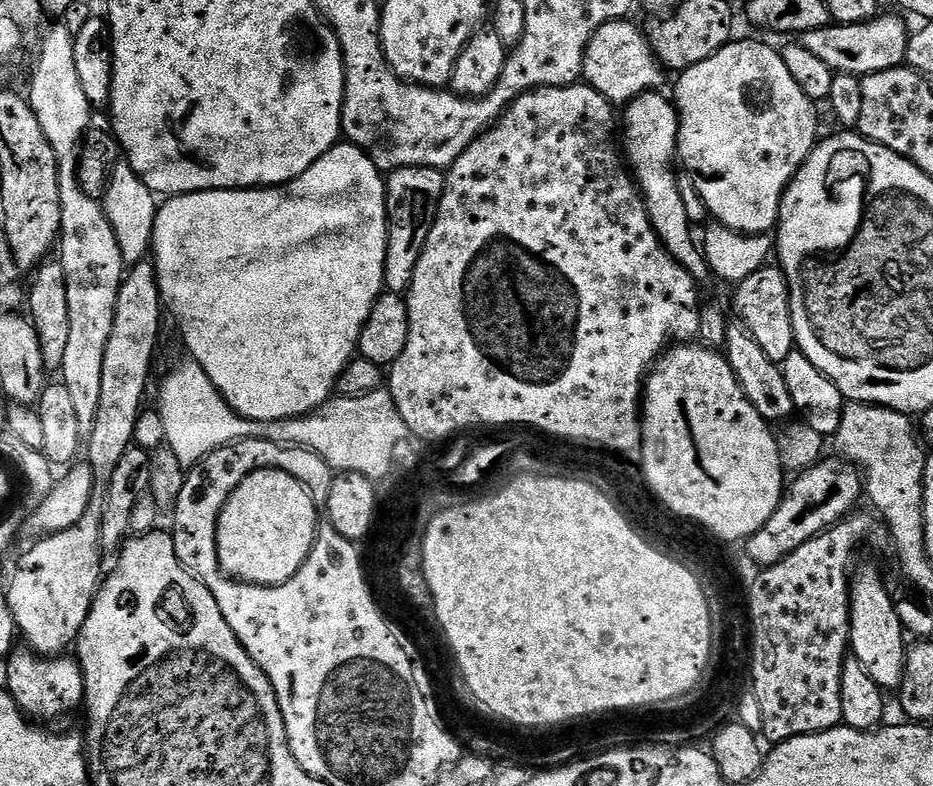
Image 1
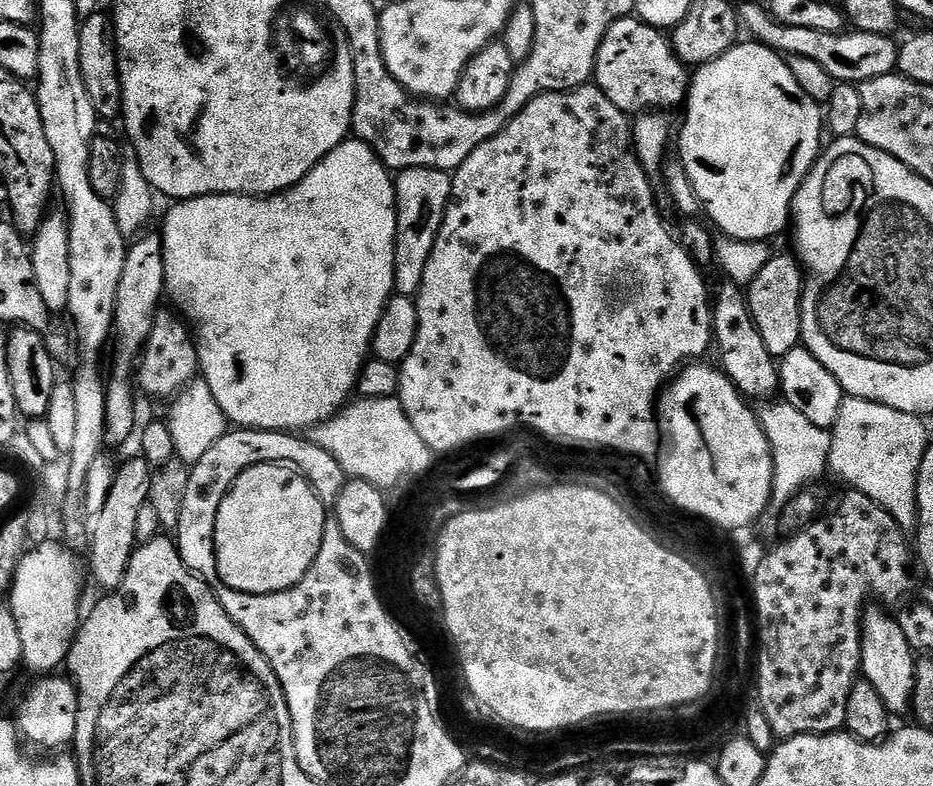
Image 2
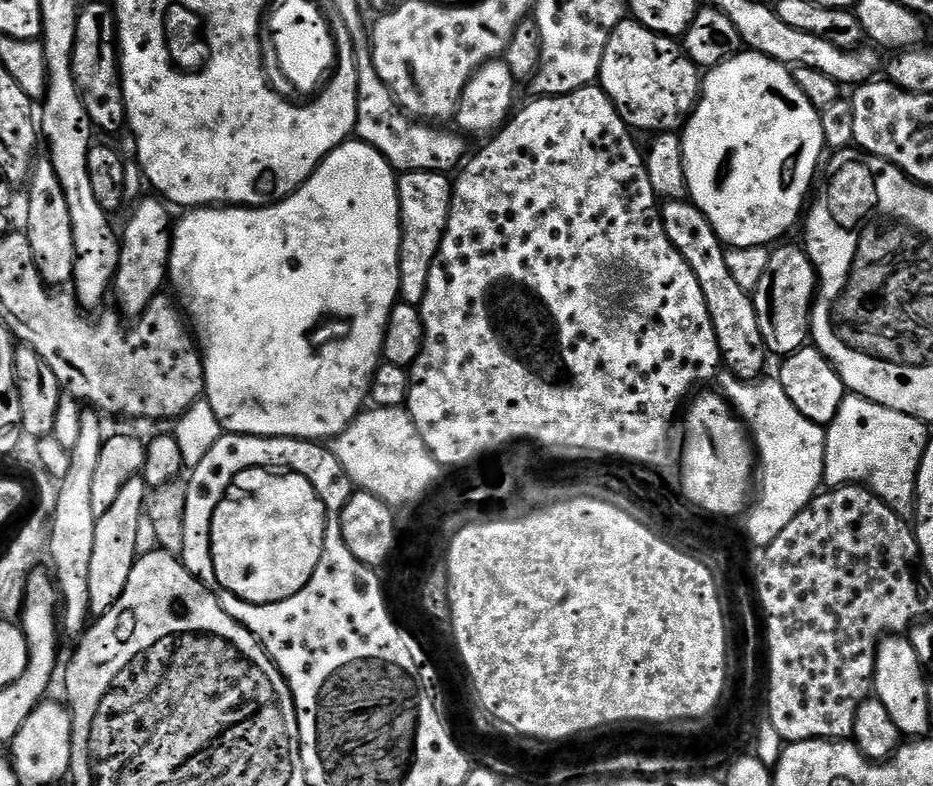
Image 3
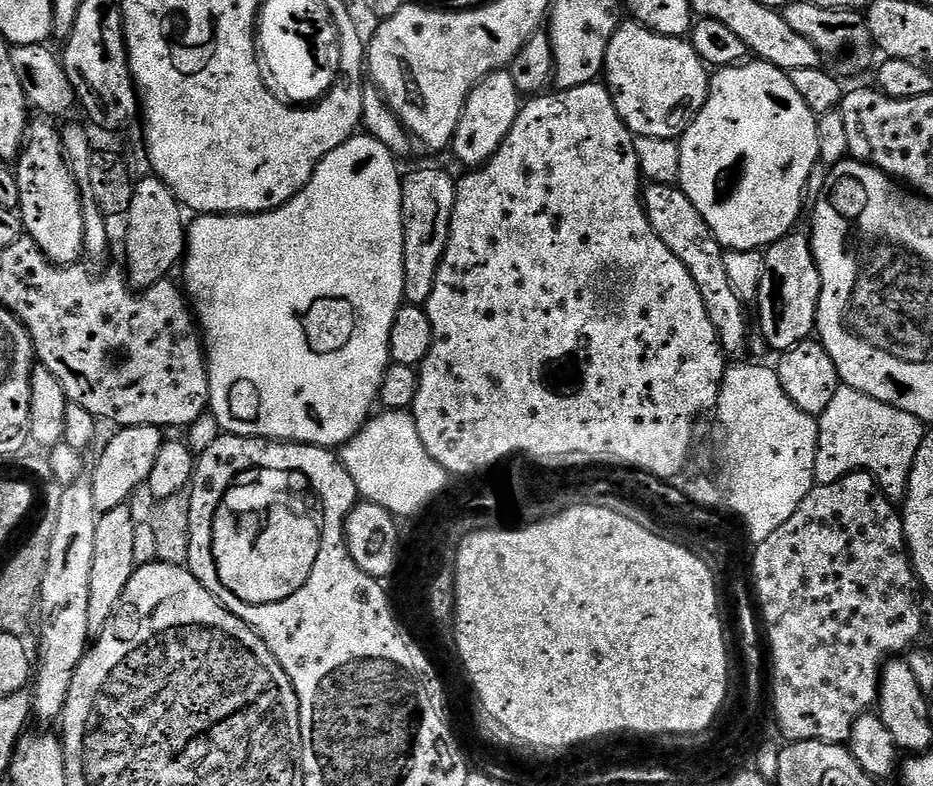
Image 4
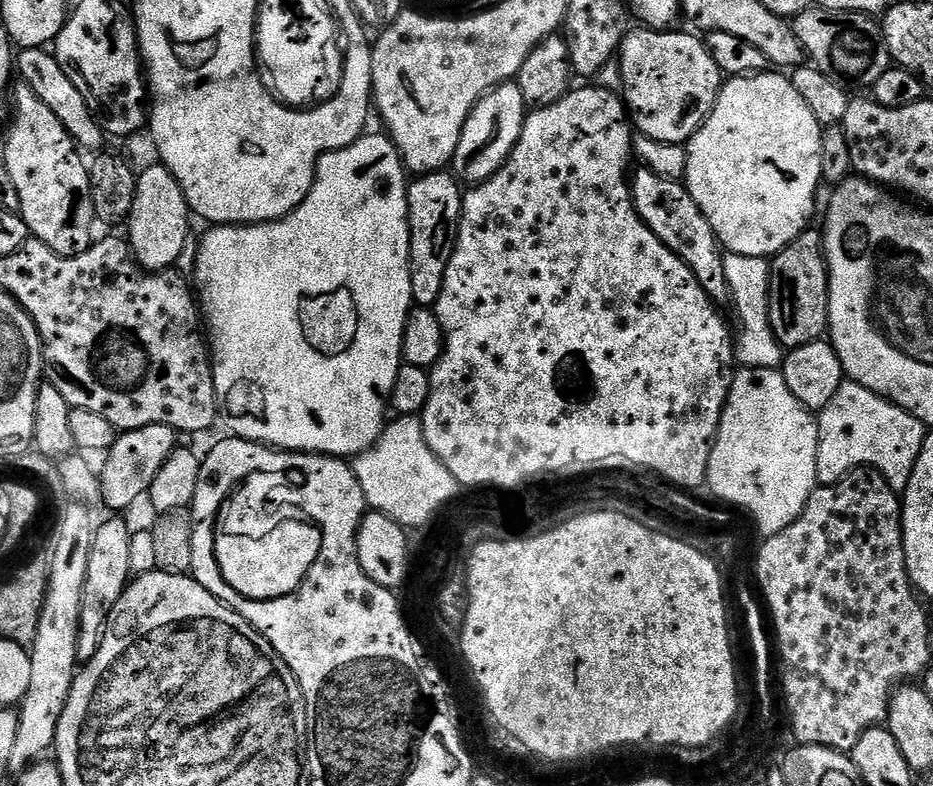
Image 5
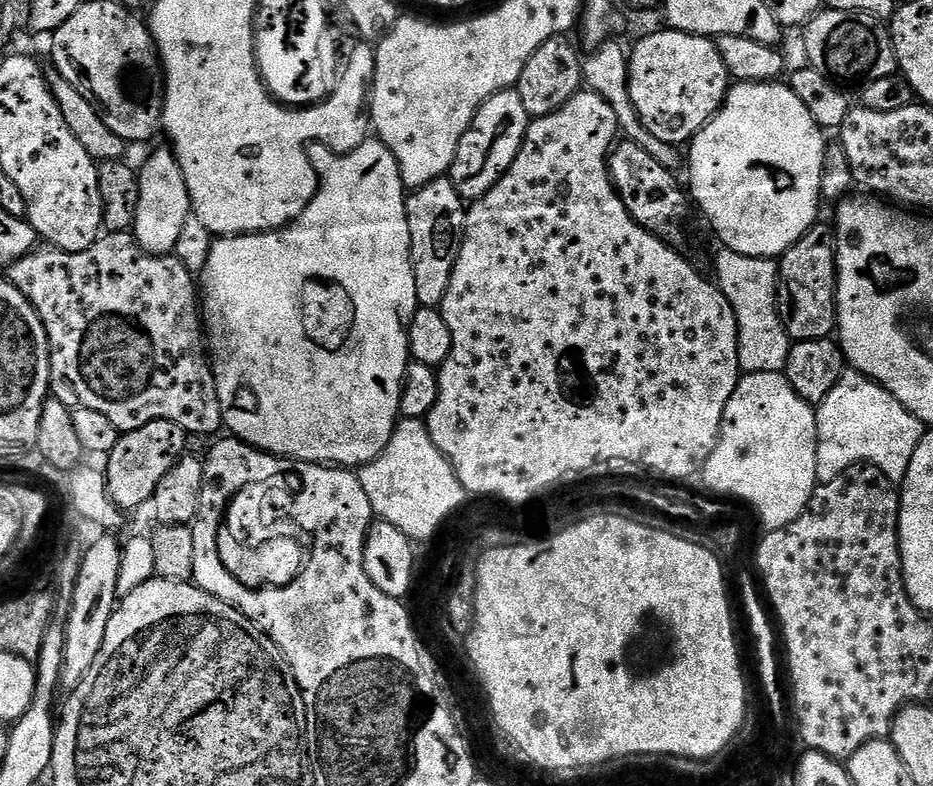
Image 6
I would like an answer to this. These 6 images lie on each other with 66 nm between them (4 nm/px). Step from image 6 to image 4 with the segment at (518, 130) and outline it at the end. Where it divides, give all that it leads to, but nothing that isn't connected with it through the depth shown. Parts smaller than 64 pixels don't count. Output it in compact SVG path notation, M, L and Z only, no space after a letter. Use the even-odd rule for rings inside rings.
M501 70L492 72L466 98L466 106L462 110L462 118L458 118L456 136L450 145L453 152L465 165L465 169L481 168L491 156L496 153L498 146L510 134L514 122L522 107L522 97L518 86L514 86L511 71Z

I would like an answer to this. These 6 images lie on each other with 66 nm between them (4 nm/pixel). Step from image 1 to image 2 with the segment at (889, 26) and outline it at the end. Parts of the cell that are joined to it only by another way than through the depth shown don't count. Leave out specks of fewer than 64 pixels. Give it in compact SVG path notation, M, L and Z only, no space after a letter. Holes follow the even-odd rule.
M741 3L738 8L738 15L743 31L747 35L749 32L752 35L749 37L755 43L774 48L785 57L810 58L811 61L818 62L818 66L822 66L822 70L826 70L826 74L830 74L832 79L837 82L859 86L865 80L891 76L897 71L898 44L892 36L855 30L823 32L809 28L787 28L772 19L771 13L763 3L744 5Z

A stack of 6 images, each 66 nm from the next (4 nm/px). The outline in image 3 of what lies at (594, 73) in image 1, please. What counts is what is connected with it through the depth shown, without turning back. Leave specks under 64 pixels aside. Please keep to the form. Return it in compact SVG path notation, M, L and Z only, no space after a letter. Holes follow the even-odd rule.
M625 18L610 34L610 42L606 42L598 86L637 133L679 133L700 100L701 83L701 69L673 37L659 36L636 20Z

